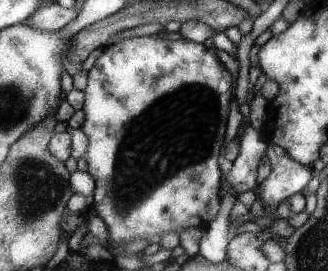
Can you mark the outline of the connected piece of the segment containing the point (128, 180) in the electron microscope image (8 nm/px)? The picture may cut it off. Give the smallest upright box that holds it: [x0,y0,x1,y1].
[80,35,235,242]

